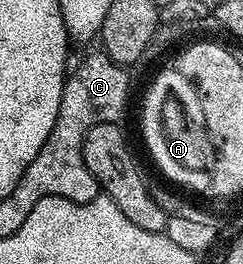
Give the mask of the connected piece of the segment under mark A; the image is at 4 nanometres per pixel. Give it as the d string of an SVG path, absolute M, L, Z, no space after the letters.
M177 68L160 72L151 83L142 103L142 135L153 161L166 178L194 191L208 191L211 188L214 159L203 117L201 95Z

